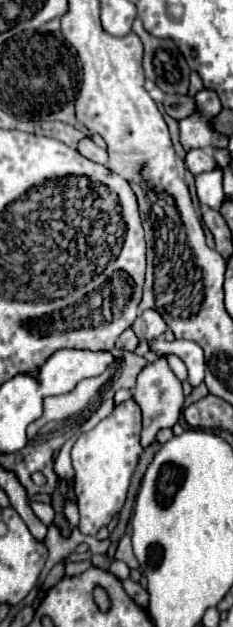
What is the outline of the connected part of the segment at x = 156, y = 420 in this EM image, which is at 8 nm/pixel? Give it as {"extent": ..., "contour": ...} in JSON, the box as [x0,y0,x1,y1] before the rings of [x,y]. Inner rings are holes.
{"extent":[133,358,183,448],"contour":[[[159,358],[157,362],[145,366],[137,378],[137,386],[133,390],[133,398],[137,400],[141,414],[143,414],[143,430],[141,430],[141,446],[147,448],[153,444],[155,434],[161,428],[173,428],[173,424],[177,424],[179,416],[181,416],[181,408],[183,408],[183,390],[181,390],[181,382],[179,378],[171,372],[169,364],[165,358]]]}

